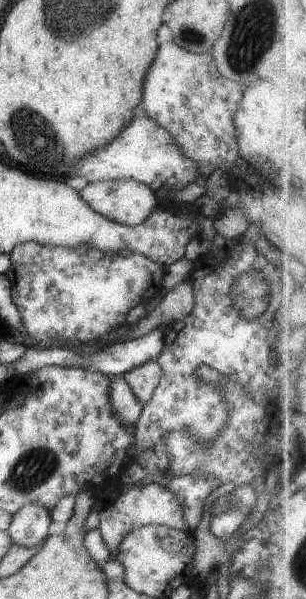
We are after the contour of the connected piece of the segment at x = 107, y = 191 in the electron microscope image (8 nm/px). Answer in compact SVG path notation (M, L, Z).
M102 180L88 184L79 194L101 216L130 227L142 224L152 210L160 205L151 188L136 180Z

